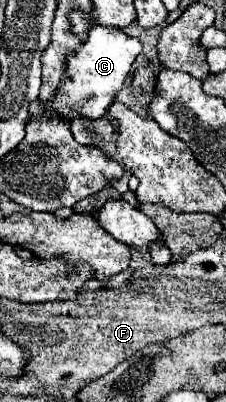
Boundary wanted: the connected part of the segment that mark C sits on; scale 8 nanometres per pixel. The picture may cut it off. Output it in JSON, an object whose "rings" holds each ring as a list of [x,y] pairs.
{"rings":[[[93,26],[89,38],[77,52],[67,54],[67,78],[63,80],[61,92],[55,96],[55,110],[67,118],[101,118],[107,112],[107,106],[115,100],[121,90],[135,56],[143,50],[143,44],[137,38],[127,36],[119,28]]]}

